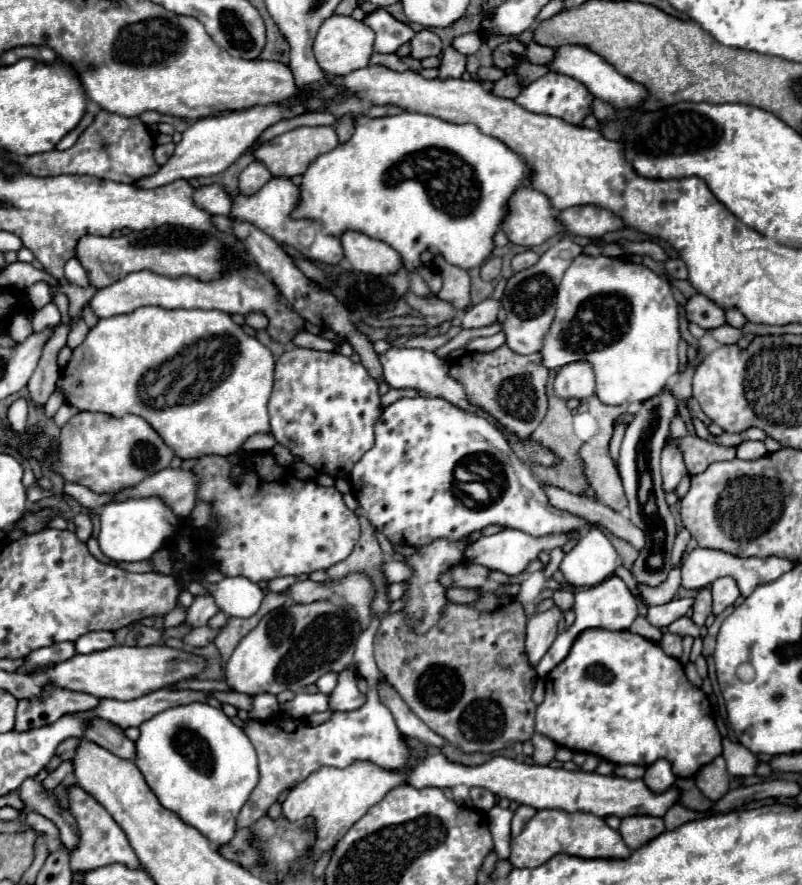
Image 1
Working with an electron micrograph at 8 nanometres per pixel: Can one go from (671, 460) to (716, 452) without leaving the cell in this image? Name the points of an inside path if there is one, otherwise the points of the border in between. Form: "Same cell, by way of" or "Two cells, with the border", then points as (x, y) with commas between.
Two cells, with the border (667, 441), (671, 441), (671, 443), (674, 443), (674, 446), (676, 446), (676, 448), (680, 451), (684, 464), (686, 465), (687, 473)

